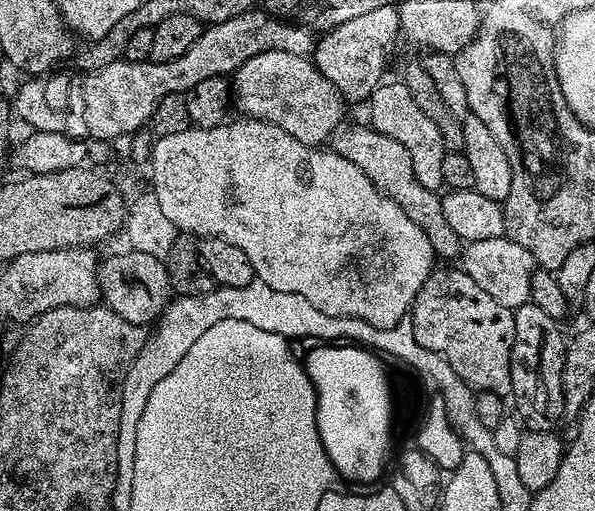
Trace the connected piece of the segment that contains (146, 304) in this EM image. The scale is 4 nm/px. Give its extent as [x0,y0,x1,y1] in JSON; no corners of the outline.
[98,249,172,327]

